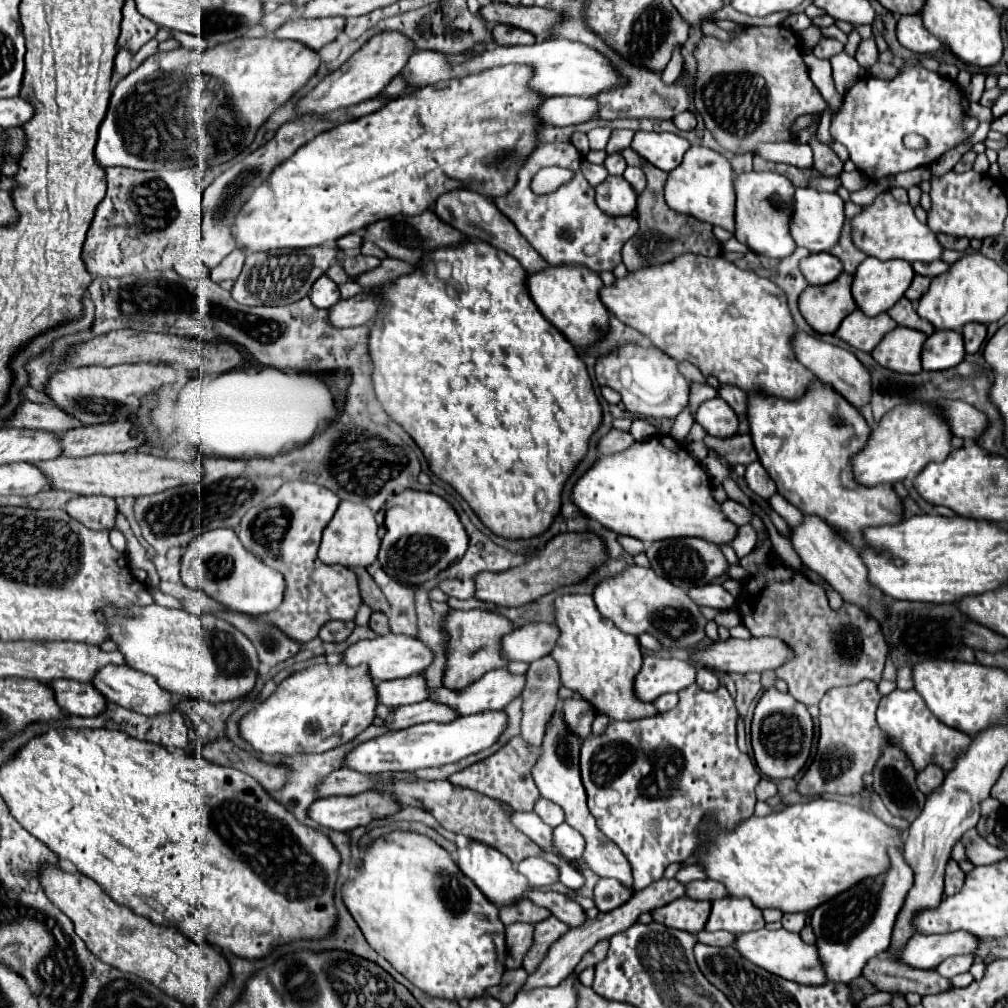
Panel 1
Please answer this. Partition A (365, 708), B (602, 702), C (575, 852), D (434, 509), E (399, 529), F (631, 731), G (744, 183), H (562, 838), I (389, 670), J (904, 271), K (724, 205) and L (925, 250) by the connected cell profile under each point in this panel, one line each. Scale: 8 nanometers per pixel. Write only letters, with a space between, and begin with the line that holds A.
A
B
C H
D E
F
G
I
J
K
L

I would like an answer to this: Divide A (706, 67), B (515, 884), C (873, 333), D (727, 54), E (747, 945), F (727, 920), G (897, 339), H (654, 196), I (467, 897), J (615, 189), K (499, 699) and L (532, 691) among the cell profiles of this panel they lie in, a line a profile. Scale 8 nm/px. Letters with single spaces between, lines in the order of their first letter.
A D
B
C
E
F
G
H
I
J
K
L

